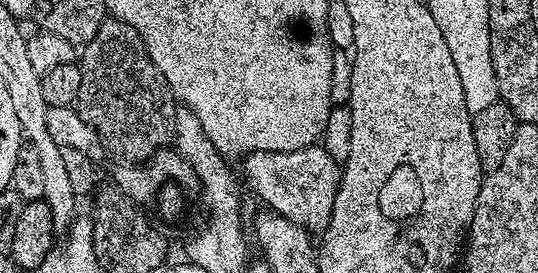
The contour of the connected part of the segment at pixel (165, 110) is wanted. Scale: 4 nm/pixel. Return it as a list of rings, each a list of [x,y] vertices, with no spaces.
[[[115,18],[105,19],[104,25],[94,34],[89,44],[83,45],[78,56],[80,73],[82,74],[82,90],[78,90],[76,104],[80,116],[94,126],[100,136],[100,143],[105,149],[125,156],[128,162],[144,162],[173,143],[176,134],[176,114],[178,101],[166,78],[154,66],[144,48],[140,35],[127,28]]]

